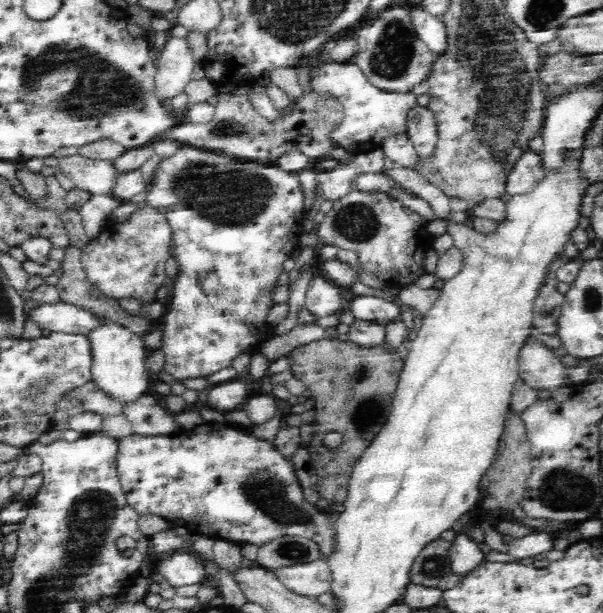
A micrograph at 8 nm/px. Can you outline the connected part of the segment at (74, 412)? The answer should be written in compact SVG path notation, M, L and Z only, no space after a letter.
M91 380L83 383L81 387L67 391L55 403L55 417L56 423L59 423L59 432L63 429L63 425L67 427L70 418L75 418L83 412L95 412L105 418L123 415L125 409L107 397L107 393L101 392Z

